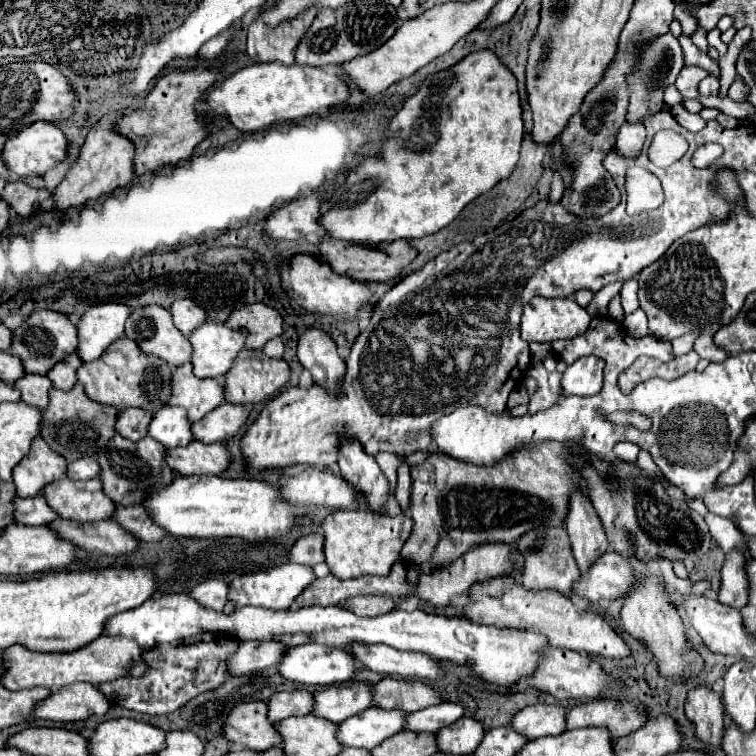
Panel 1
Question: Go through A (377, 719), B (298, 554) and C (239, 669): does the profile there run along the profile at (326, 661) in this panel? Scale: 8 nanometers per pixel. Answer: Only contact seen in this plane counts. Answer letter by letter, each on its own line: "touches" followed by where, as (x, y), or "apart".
A: apart
B: apart
C: touches (281, 657)

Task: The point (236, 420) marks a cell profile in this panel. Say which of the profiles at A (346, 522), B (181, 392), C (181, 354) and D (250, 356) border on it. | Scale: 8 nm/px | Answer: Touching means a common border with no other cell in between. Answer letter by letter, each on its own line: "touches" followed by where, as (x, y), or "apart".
A: apart
B: touches (207, 413)
C: apart
D: touches (236, 403)

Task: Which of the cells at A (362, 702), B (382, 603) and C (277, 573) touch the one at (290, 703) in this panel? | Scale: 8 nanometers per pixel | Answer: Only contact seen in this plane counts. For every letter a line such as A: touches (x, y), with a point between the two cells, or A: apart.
A: touches (312, 703)
B: apart
C: apart

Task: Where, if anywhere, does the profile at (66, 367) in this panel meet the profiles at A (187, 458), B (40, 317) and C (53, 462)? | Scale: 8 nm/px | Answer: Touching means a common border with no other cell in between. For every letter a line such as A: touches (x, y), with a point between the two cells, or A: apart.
A: apart
B: touches (60, 360)
C: apart

